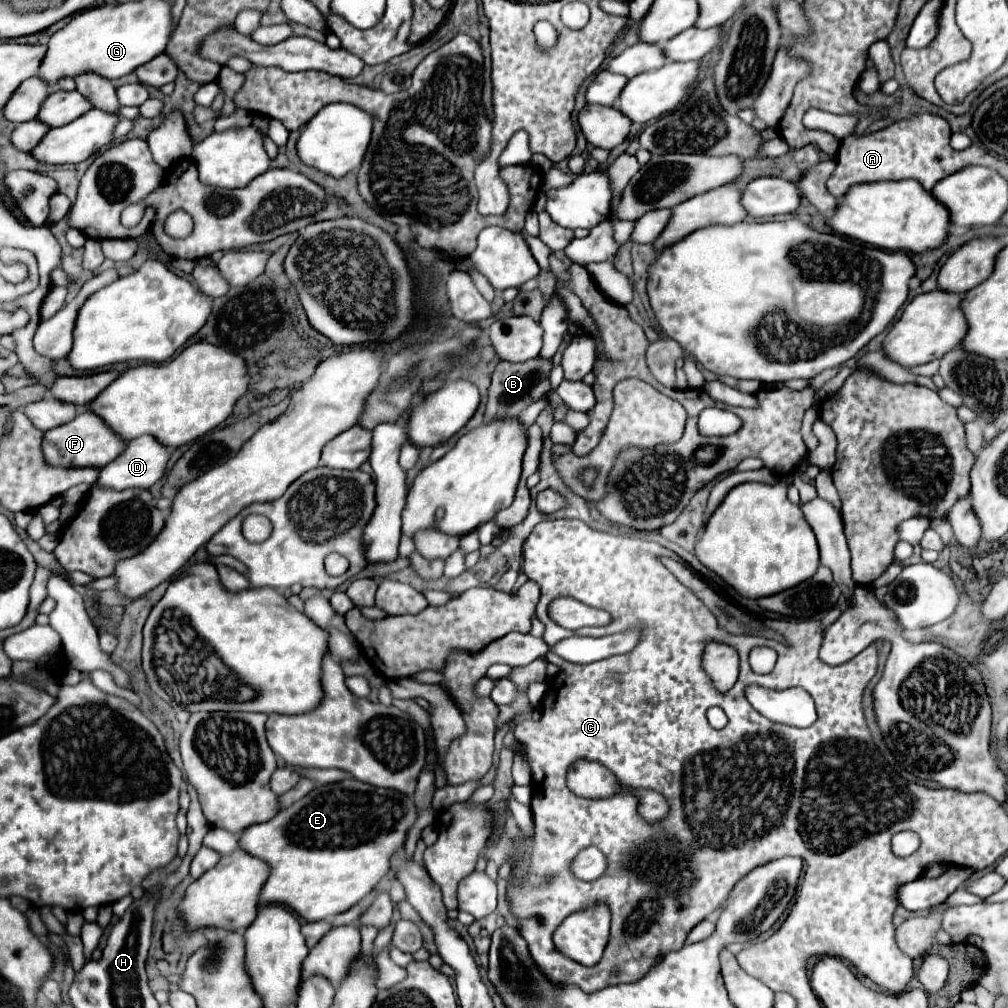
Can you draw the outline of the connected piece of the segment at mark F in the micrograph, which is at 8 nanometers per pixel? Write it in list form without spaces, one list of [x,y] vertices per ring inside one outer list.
[[[91,412],[77,414],[75,420],[53,428],[45,432],[43,436],[43,456],[47,458],[49,466],[91,466],[91,468],[101,468],[107,462],[115,460],[117,454],[121,454],[125,442],[115,436],[101,418],[97,418]]]

